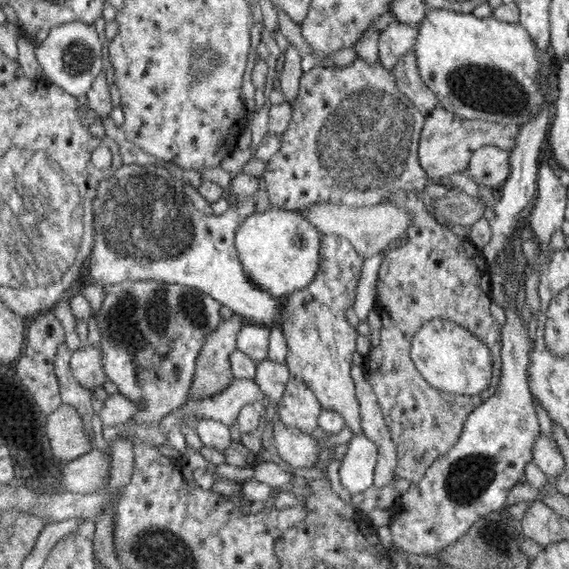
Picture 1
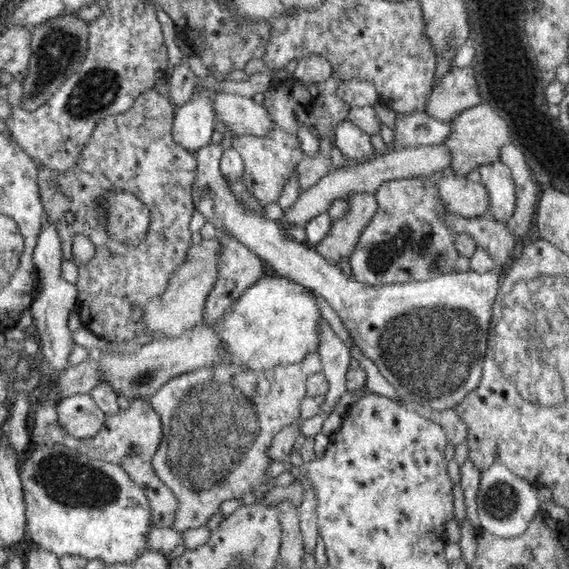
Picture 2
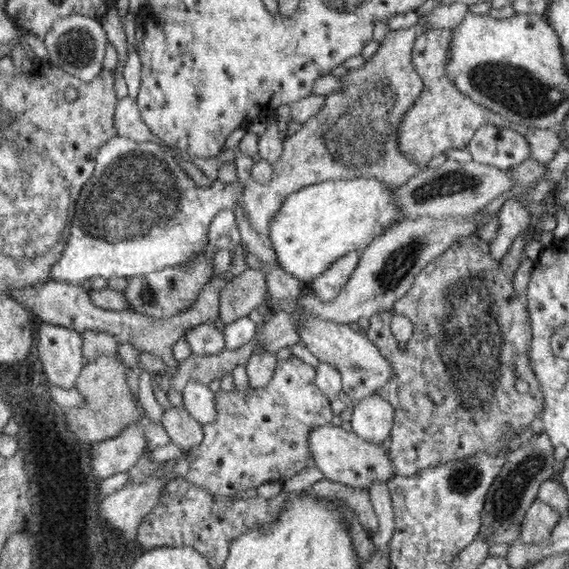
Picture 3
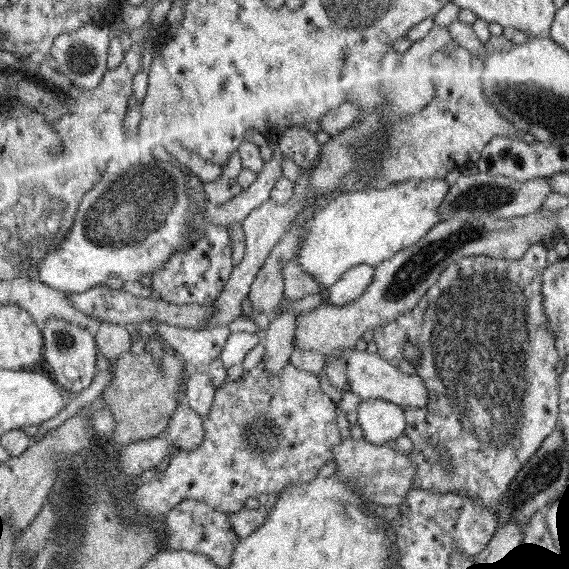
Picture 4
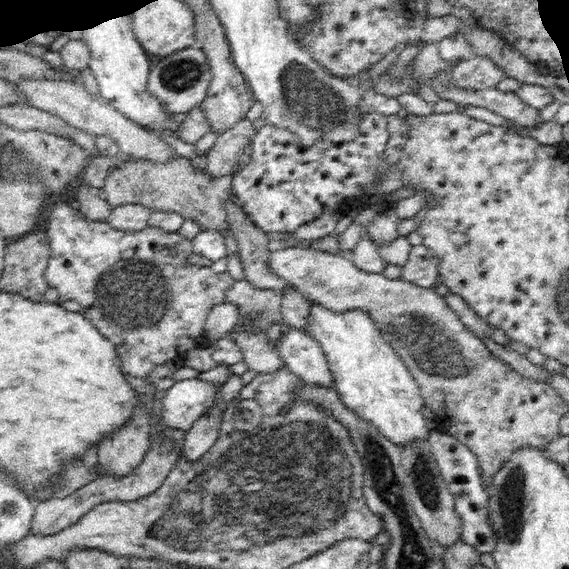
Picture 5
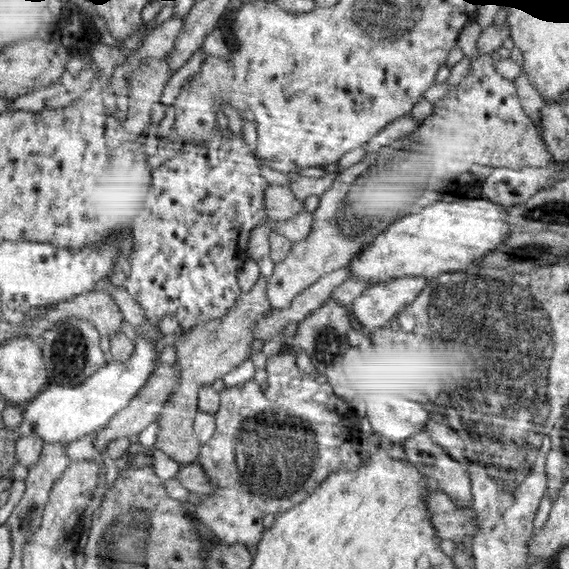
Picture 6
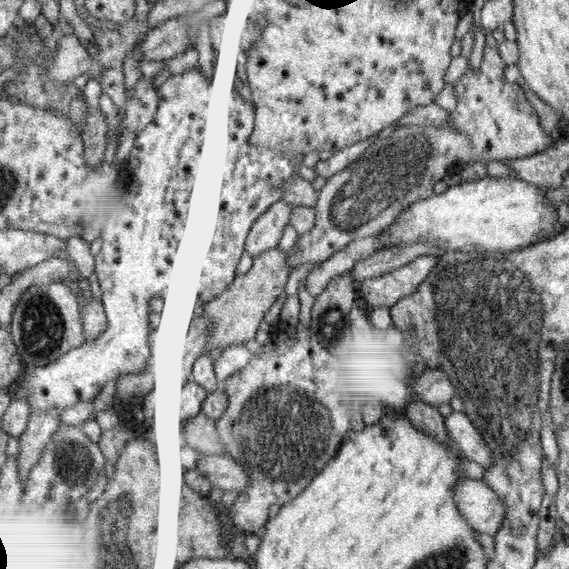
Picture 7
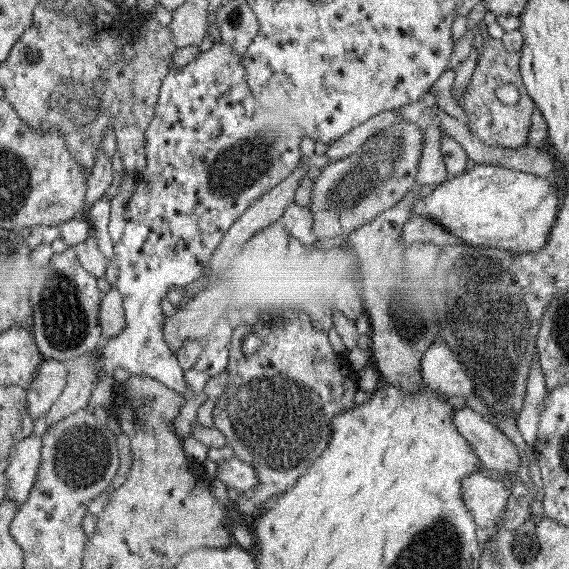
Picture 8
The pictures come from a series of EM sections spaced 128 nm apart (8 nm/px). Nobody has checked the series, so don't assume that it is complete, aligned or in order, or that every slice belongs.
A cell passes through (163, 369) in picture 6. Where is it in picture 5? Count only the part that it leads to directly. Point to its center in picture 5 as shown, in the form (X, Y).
(71, 102)

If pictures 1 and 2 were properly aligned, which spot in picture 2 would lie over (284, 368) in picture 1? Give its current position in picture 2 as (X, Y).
(282, 202)

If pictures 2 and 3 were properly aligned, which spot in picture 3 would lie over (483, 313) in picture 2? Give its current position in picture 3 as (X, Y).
(85, 234)

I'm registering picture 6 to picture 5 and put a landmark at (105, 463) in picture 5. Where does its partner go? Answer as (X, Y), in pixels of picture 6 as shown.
(429, 525)

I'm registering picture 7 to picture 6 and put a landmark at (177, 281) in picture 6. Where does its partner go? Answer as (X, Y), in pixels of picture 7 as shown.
(152, 263)

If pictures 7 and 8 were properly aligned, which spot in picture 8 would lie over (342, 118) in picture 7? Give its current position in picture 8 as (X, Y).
(323, 107)

